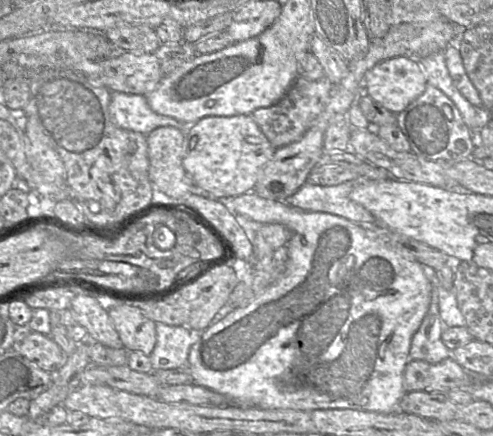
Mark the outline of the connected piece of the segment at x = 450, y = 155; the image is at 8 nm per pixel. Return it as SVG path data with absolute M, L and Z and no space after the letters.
M427 84L425 91L396 115L395 123L408 140L410 151L419 157L441 163L472 159L477 144L474 133L465 125L454 103L432 85Z

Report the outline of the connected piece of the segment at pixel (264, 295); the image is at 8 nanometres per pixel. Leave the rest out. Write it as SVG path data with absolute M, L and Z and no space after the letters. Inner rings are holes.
M247 192L243 195L237 196L229 201L229 207L235 214L245 216L253 221L259 222L263 225L265 224L282 224L284 225L291 233L288 243L285 245L288 248L288 259L284 265L282 275L277 279L275 283L266 288L261 294L255 297L247 306L237 309L226 309L208 328L206 328L201 333L195 333L195 342L192 345L189 356L188 356L188 366L190 368L193 384L208 388L212 391L215 391L219 394L224 395L230 402L229 406L238 406L240 408L259 408L259 409L292 409L300 411L309 411L309 410L318 410L318 409L354 409L367 412L377 412L384 414L391 414L400 411L400 402L405 395L406 391L404 388L404 371L409 363L409 352L411 346L411 340L415 332L418 330L421 325L425 315L428 312L430 302L431 302L431 293L433 286L438 287L438 283L435 277L435 270L427 270L423 265L417 261L411 259L410 257L405 257L399 252L382 245L374 238L371 238L367 235L365 229L345 218L321 212L308 212L299 208L292 207L286 202L268 200L260 197L255 192Z

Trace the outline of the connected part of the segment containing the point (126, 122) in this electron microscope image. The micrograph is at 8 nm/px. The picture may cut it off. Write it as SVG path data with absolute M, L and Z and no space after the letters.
M111 92L109 113L113 123L122 129L148 135L158 127L172 126L179 129L184 137L190 130L189 123L155 113L148 105L146 95Z

